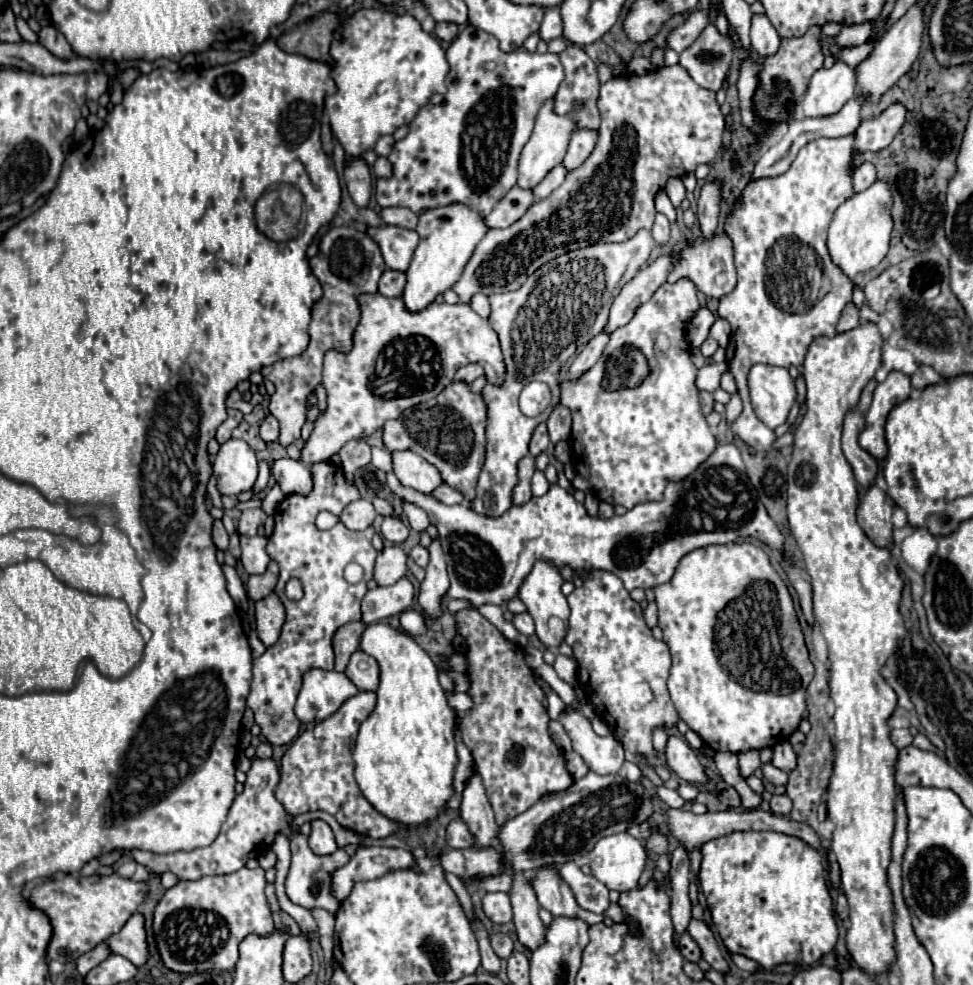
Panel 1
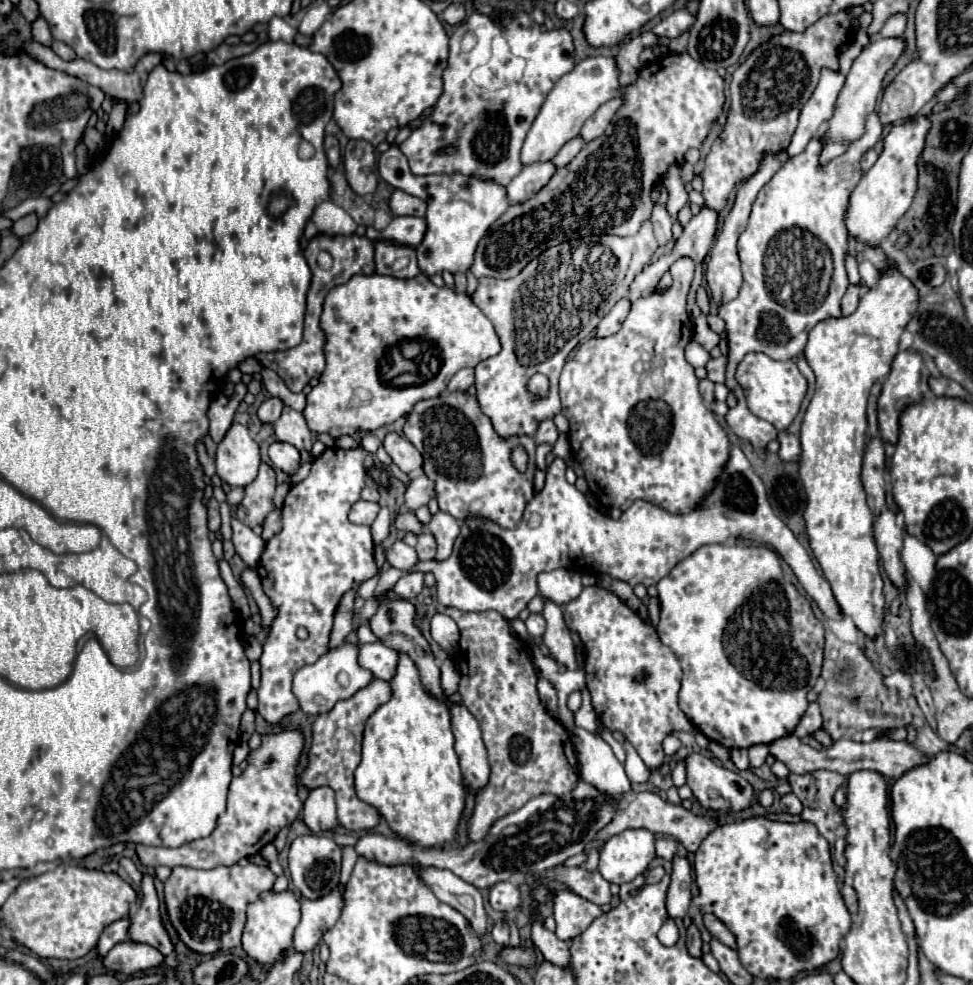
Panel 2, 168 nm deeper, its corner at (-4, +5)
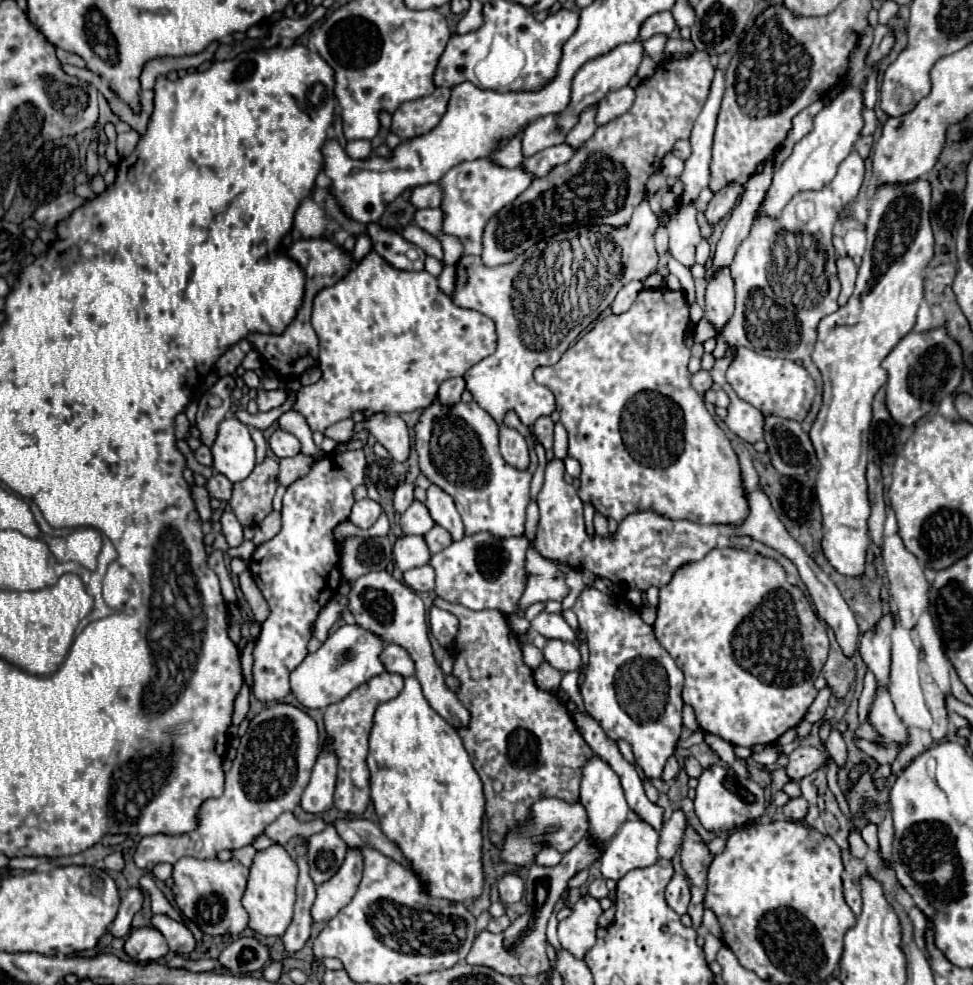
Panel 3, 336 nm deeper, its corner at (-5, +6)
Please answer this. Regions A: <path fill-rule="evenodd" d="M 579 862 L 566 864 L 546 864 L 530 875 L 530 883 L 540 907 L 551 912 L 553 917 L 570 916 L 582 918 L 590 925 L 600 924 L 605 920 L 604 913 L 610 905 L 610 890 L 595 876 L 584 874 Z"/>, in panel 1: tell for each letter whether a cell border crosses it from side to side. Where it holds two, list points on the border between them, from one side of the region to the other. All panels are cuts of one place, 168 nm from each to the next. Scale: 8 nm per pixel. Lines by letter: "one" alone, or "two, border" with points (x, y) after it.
A: two, border (559, 865), (559, 875), (569, 886), (576, 903), (582, 909), (603, 914)

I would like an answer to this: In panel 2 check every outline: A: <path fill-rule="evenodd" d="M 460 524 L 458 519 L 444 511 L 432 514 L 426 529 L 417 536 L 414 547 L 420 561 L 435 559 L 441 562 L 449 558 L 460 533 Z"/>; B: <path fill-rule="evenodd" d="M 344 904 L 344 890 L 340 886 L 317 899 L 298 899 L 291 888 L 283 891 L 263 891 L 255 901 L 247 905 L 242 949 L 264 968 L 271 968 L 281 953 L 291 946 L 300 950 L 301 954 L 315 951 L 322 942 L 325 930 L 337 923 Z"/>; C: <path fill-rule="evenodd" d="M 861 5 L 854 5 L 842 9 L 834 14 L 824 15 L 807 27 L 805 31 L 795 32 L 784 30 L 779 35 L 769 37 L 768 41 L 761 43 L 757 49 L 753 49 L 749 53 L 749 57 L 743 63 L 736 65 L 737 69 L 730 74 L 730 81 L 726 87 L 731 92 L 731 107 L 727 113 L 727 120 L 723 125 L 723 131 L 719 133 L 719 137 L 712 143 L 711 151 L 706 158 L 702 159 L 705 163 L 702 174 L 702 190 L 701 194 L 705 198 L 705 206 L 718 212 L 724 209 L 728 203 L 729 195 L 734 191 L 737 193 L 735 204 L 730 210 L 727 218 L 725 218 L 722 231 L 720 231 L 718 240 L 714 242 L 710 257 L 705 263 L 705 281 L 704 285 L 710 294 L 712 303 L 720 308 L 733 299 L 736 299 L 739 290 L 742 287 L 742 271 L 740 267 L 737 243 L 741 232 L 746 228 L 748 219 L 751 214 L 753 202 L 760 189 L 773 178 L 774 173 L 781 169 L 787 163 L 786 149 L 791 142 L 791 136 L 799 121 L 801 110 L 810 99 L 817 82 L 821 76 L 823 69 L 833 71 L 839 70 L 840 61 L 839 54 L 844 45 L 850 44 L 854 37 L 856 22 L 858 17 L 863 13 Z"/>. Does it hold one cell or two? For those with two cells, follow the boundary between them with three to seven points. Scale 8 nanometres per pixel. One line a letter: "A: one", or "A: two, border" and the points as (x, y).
A: two, border (426, 527), (436, 542), (434, 558)
B: two, border (301, 899), (299, 901), (299, 921), (293, 931), (292, 945)
C: two, border (785, 150), (767, 155), (759, 163), (758, 168), (753, 174), (746, 178), (735, 191)

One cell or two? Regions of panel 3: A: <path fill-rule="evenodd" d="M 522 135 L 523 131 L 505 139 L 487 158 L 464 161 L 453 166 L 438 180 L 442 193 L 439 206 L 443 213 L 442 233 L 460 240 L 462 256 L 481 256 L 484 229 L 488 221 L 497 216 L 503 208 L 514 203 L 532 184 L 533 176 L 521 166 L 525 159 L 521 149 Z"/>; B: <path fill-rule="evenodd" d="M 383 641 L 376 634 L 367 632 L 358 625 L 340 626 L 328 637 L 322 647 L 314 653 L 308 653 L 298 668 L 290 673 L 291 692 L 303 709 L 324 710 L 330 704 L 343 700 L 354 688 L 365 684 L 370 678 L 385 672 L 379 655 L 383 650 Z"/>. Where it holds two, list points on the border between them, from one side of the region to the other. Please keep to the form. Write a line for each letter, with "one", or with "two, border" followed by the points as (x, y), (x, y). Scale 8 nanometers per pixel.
A: two, border (488, 157), (487, 159), (491, 163), (503, 167), (511, 168), (520, 165)
B: one

